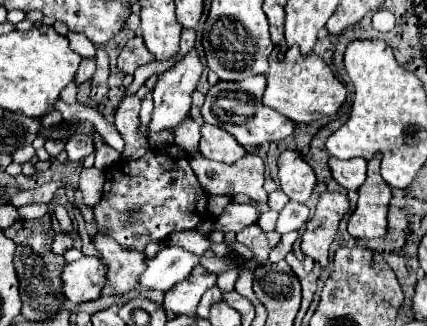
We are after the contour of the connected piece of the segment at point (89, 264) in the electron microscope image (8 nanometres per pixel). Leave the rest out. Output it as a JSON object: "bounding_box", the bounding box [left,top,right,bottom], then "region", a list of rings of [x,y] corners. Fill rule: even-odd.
{"bounding_box":[61,256,105,304],"region":[[[83,256],[77,262],[65,264],[61,272],[65,298],[75,304],[97,300],[101,288],[105,286],[105,274],[105,264],[95,256]]]}

